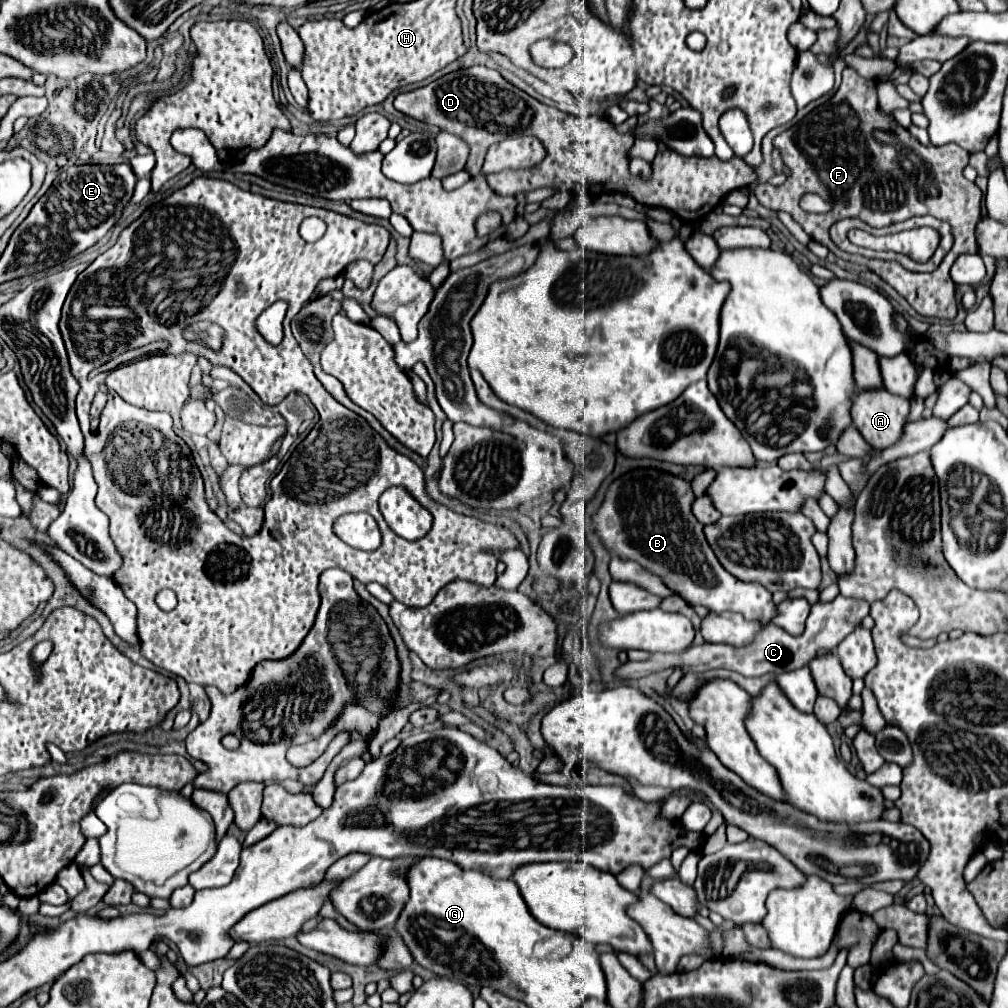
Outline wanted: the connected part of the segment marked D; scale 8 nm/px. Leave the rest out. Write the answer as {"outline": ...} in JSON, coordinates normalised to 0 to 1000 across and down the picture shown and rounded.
{"outline":[[[481,64],[455,68],[416,86],[414,90],[396,92],[392,96],[392,108],[457,136],[467,148],[461,164],[461,170],[467,176],[477,174],[481,152],[487,142],[507,134],[529,134],[539,138],[543,156],[533,166],[481,174],[485,186],[499,193],[505,191],[505,186],[547,186],[553,189],[570,186],[570,191],[580,191],[584,197],[608,189],[620,191],[642,205],[662,205],[678,219],[691,219],[693,209],[695,217],[701,215],[723,189],[751,182],[749,168],[735,156],[727,156],[725,160],[715,160],[711,156],[678,156],[664,146],[652,152],[642,178],[628,176],[624,172],[624,148],[628,144],[626,132],[614,134],[602,116],[570,116],[539,104],[499,78],[495,70]]]}

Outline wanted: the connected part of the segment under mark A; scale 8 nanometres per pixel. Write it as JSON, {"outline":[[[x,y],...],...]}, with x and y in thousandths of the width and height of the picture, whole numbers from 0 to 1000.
{"outline":[[[878,386],[852,388],[844,404],[846,422],[866,445],[878,445],[892,438],[902,414],[902,398]]]}

